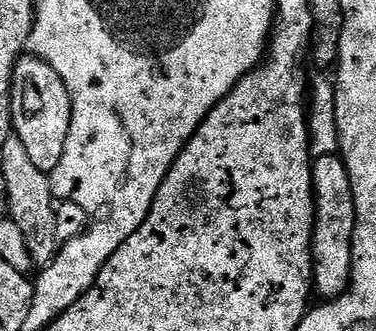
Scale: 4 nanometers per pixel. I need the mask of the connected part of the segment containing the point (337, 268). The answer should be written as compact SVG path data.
M339 155L317 156L312 161L312 197L316 199L316 221L312 227L312 287L321 301L337 300L347 292L352 283L352 243L356 225L354 190L350 186L350 174Z

